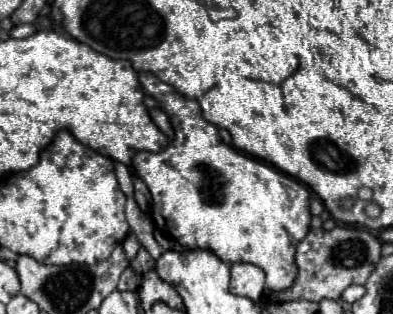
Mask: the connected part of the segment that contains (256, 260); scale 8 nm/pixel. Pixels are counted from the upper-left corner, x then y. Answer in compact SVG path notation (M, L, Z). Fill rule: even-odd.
M139 73L139 81L147 95L157 97L161 109L169 115L175 129L175 139L159 153L137 153L133 165L137 175L147 183L153 197L153 223L159 231L169 233L175 241L189 249L211 249L223 263L253 263L267 275L269 291L287 291L297 277L295 247L309 231L309 189L293 177L281 173L273 165L251 159L237 149L231 149L221 139L217 141L217 127L203 119L201 107L195 99L187 99L171 85L159 81L153 73Z

